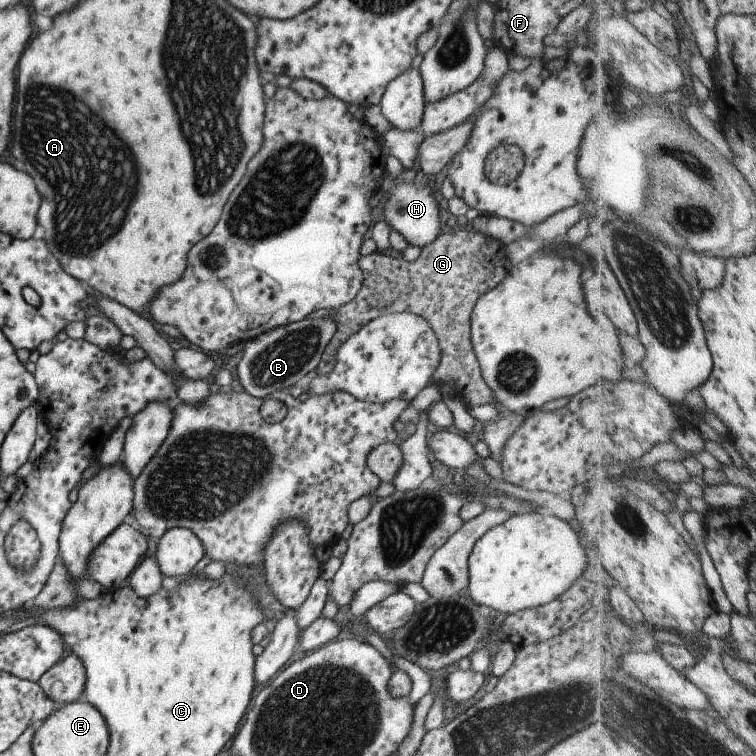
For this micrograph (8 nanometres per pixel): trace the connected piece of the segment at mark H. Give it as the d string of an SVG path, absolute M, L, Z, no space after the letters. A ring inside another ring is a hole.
M388 172L384 173L381 188L384 189L388 198L384 209L391 230L399 232L408 242L408 246L426 248L428 244L432 244L440 232L440 204L434 197L435 190L431 190L426 184L418 186L412 182L410 184L398 182Z

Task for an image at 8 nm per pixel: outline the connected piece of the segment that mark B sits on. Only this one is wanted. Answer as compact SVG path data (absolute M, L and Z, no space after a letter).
M334 318L302 319L260 334L245 343L238 364L240 384L248 394L262 399L294 386L308 372L316 370L334 334Z

